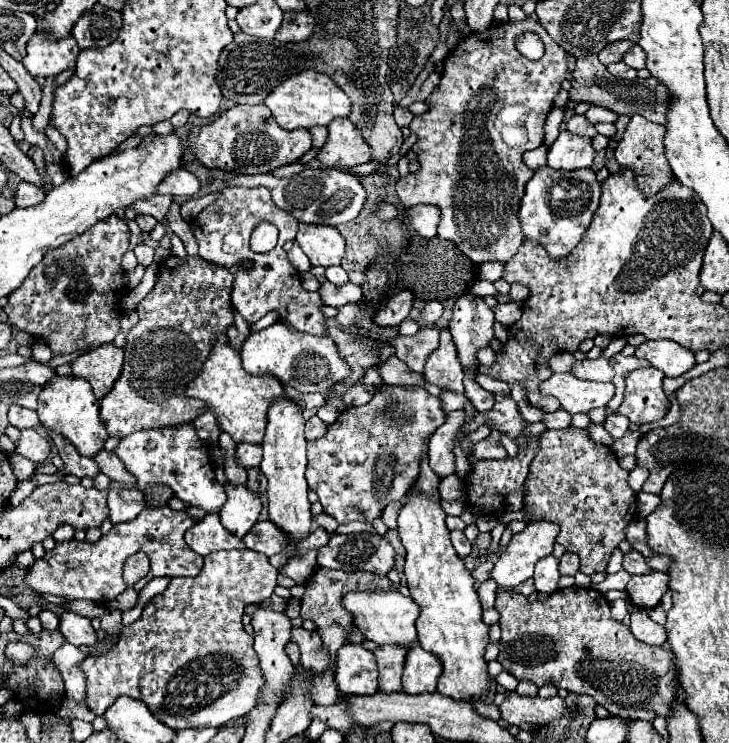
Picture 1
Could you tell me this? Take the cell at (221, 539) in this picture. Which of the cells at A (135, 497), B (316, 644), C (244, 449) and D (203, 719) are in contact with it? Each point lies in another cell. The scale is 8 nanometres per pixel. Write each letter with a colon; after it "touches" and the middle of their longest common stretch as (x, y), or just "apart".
A: apart
B: apart
C: apart
D: touches (224, 549)

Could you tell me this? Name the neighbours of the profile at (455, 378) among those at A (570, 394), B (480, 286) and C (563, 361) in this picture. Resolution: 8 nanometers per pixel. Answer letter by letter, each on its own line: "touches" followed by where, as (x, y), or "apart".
A: apart
B: apart
C: apart

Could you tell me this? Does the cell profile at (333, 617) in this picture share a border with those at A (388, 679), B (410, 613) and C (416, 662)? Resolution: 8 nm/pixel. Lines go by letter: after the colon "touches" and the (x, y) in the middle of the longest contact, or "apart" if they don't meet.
A: apart
B: touches (356, 590)
C: apart

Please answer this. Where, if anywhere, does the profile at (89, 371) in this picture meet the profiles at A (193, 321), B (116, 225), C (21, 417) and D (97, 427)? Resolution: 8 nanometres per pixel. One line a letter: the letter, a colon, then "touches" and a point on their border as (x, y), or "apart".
A: touches (116, 378)
B: touches (100, 345)
C: apart
D: touches (88, 383)

